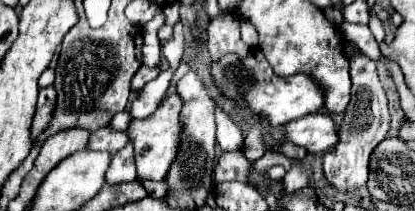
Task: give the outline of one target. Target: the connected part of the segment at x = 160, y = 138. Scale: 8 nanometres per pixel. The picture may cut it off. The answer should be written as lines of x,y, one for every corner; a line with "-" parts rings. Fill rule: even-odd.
177,93
165,97
157,111
149,115
147,119
131,119
127,127
127,135
133,143
135,149
135,163
137,163
137,177
139,179
151,179
151,181
161,181
173,163
179,147
179,135
181,135
181,125
179,125
179,111
181,111
181,97

